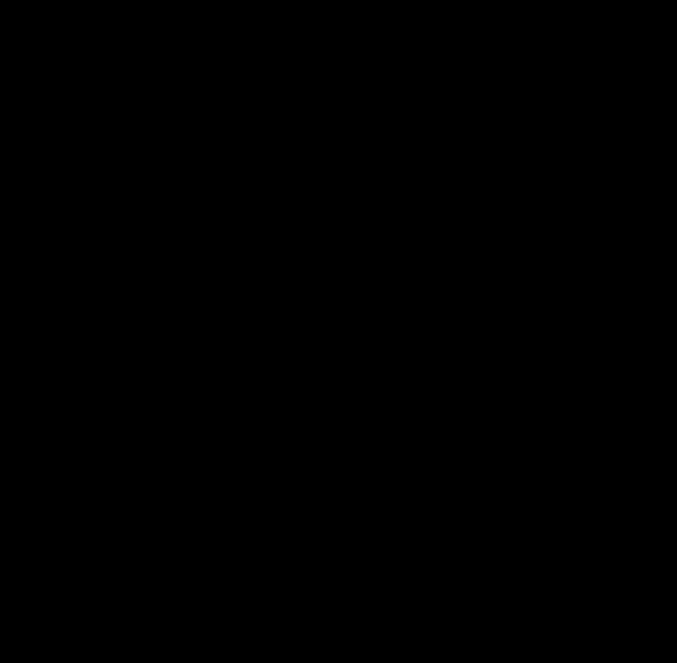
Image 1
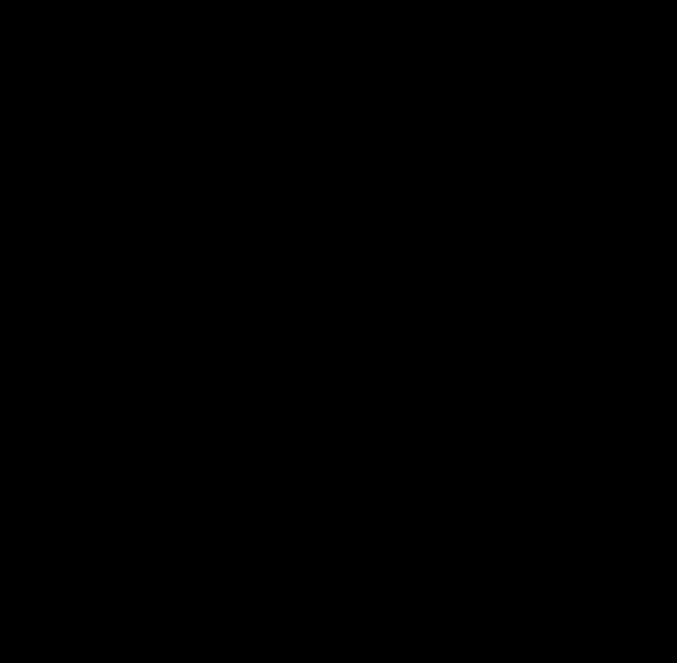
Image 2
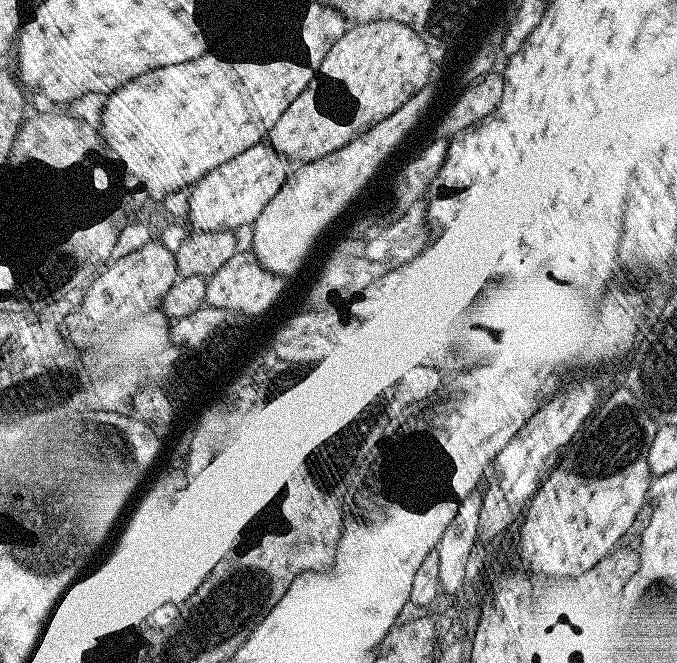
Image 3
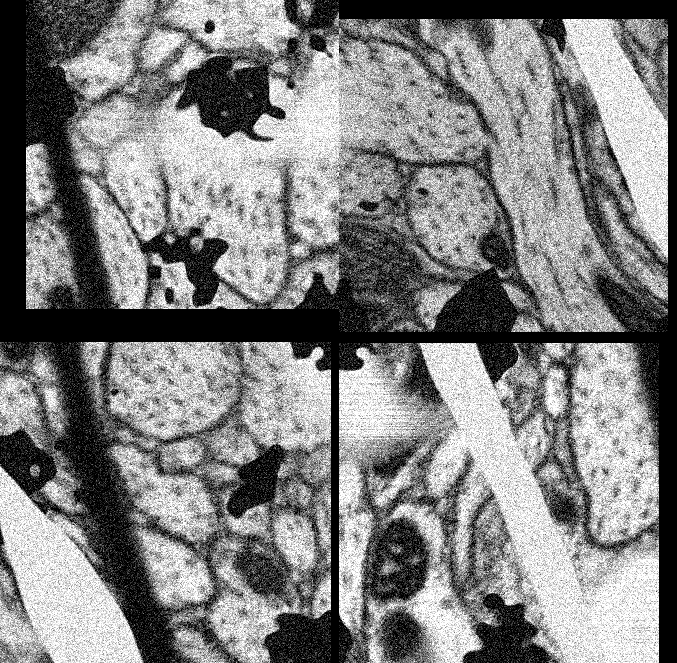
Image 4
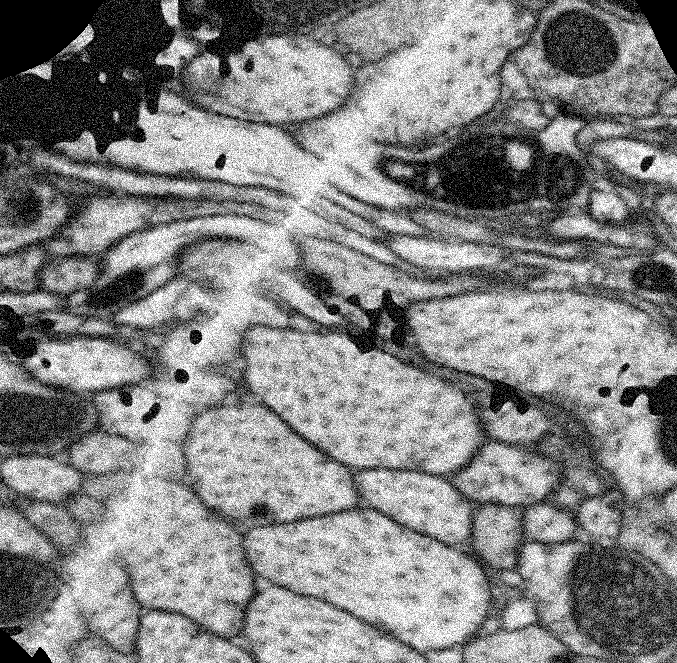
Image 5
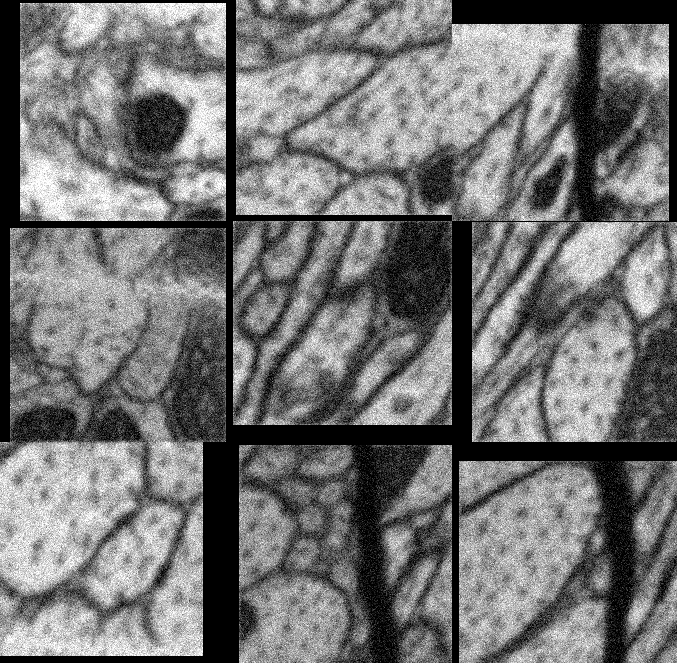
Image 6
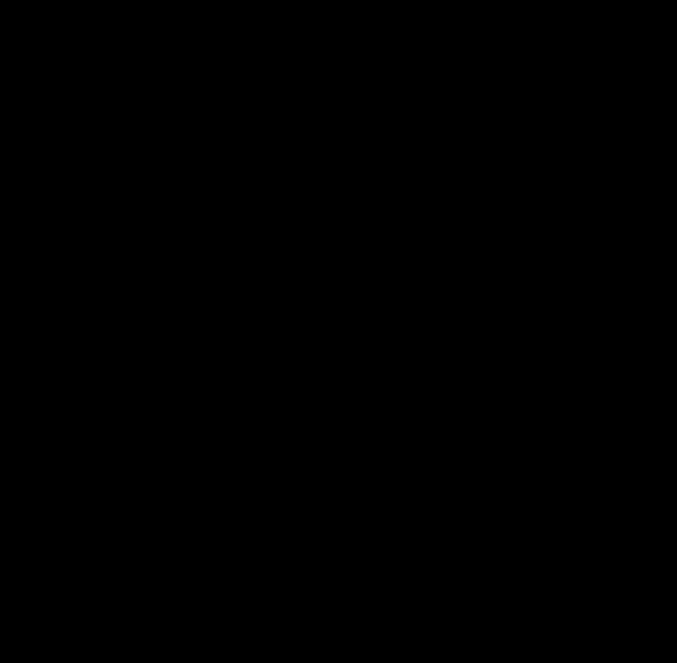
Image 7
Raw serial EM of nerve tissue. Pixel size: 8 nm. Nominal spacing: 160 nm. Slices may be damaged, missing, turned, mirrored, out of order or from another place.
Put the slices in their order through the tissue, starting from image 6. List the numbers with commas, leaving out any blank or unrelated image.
6, 5, 4, 3

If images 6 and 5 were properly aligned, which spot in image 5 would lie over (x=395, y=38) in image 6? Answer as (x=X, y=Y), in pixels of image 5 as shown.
(x=154, y=619)

